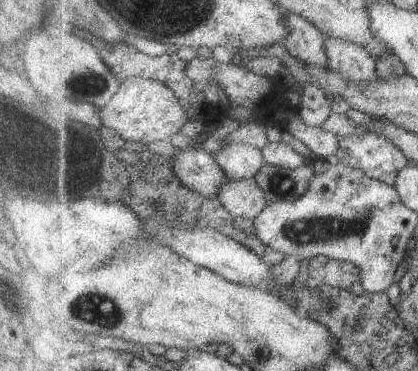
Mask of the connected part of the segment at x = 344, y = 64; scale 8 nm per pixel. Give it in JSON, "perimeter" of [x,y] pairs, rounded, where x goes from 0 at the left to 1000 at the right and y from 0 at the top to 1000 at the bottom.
{"perimeter":[[[778,92],[778,129],[785,156],[782,178],[825,213],[852,221],[854,216],[892,221],[897,213],[909,213],[902,199],[902,156],[864,121]]]}

